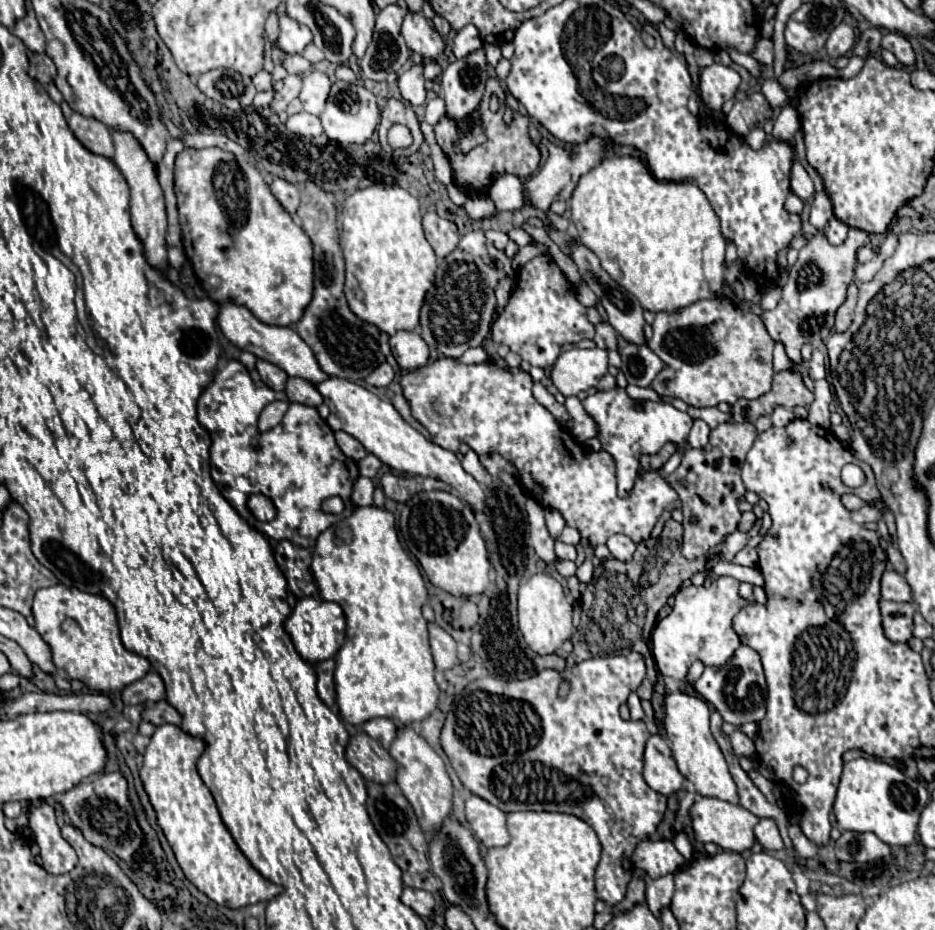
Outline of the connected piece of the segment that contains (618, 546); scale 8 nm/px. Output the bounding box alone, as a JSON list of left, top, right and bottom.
[607,534,635,560]

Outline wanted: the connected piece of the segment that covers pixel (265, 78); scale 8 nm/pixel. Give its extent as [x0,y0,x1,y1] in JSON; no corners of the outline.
[253,70,273,92]

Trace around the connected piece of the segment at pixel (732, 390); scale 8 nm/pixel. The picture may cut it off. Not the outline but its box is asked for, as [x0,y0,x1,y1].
[647,296,775,408]

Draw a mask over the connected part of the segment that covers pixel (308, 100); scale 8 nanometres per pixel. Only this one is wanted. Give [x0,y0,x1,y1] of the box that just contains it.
[299,70,331,116]

